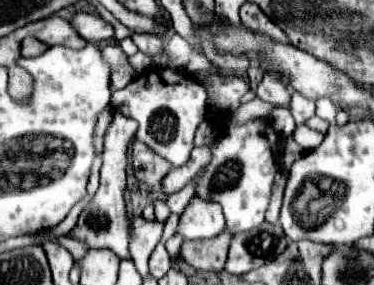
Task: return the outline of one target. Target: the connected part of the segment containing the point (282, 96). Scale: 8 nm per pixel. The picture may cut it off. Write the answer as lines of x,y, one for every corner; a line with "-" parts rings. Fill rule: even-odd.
272,72
264,74
262,82
258,84
256,94
258,94
258,98
262,98
264,102
270,102
274,106
288,106
290,104
290,90

